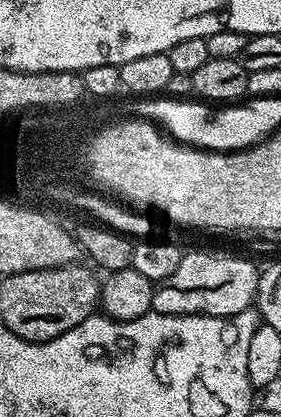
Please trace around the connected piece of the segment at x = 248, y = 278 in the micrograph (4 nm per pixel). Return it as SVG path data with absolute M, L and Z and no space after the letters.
M187 250L177 272L155 286L152 311L157 314L204 314L206 318L232 318L252 309L259 292L260 267L255 267L247 258L234 258L231 254L222 254L219 250Z

